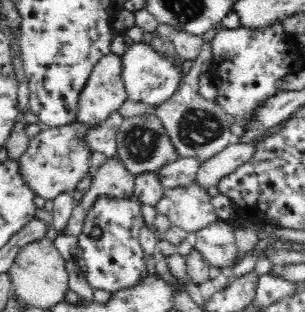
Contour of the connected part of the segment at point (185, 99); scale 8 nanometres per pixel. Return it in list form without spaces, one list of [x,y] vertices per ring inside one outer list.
[[[193,61],[191,71],[180,79],[177,90],[165,103],[156,107],[156,116],[163,122],[173,146],[180,157],[199,158],[203,163],[213,157],[214,153],[225,149],[233,143],[233,135],[229,129],[234,117],[216,102],[205,99],[199,94],[199,61]]]

